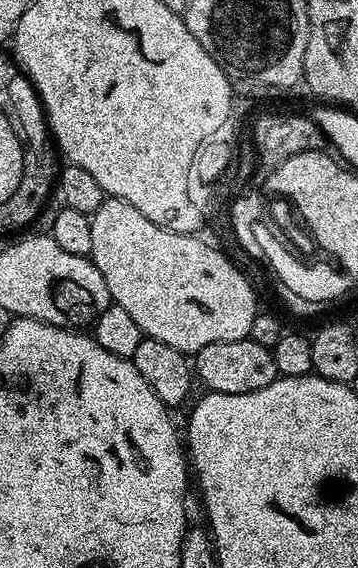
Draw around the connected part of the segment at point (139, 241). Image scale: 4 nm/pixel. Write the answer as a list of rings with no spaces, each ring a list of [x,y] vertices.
[[[105,199],[103,206],[97,212],[92,213],[91,217],[92,229],[90,234],[93,238],[94,246],[92,247],[90,259],[92,263],[98,266],[102,278],[106,278],[106,290],[112,295],[112,303],[122,306],[122,310],[126,310],[126,314],[130,314],[130,318],[134,318],[134,322],[138,322],[141,333],[147,339],[166,342],[166,346],[174,346],[174,350],[185,354],[198,353],[214,342],[234,342],[235,340],[249,339],[250,326],[254,326],[254,318],[258,311],[256,292],[252,289],[251,282],[236,269],[236,264],[230,257],[223,256],[214,245],[207,244],[204,240],[199,240],[201,238],[199,235],[186,232],[171,232],[162,226],[154,226],[154,222],[150,222],[150,218],[146,218],[146,214],[138,214],[138,210],[134,210],[134,206],[130,206],[124,200]]]

